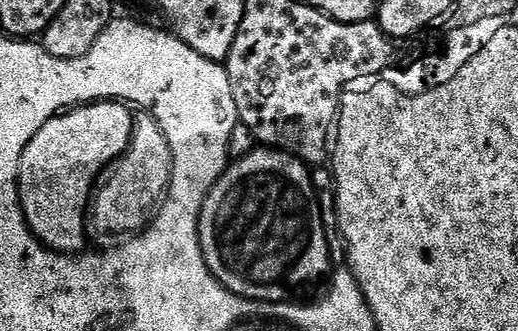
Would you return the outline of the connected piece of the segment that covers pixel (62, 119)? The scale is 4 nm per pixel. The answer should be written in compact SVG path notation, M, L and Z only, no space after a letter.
M94 101L92 104L83 105L80 111L78 113L73 113L72 116L54 116L36 132L36 136L32 138L28 146L25 147L24 154L21 155L18 196L21 198L22 212L25 214L25 220L28 222L29 228L32 229L34 236L37 237L46 248L50 248L54 252L61 252L62 255L75 255L81 253L85 249L83 248L86 244L84 228L86 224L88 226L88 213L92 202L94 183L103 169L126 152L126 148L131 142L131 134L133 132L133 111L121 101Z

